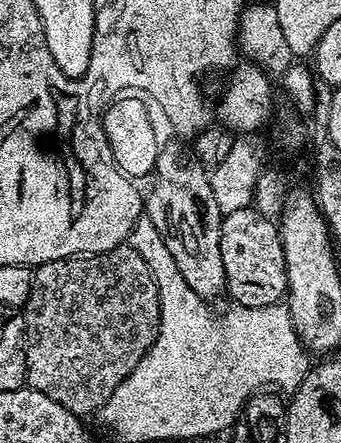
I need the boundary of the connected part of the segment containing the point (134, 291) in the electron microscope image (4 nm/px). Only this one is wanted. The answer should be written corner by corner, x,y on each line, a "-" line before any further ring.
125,244
104,254
73,256
35,267
30,300
26,300
22,313
27,385
50,400
58,400
72,414
95,415
154,344
160,327
160,293
146,260

